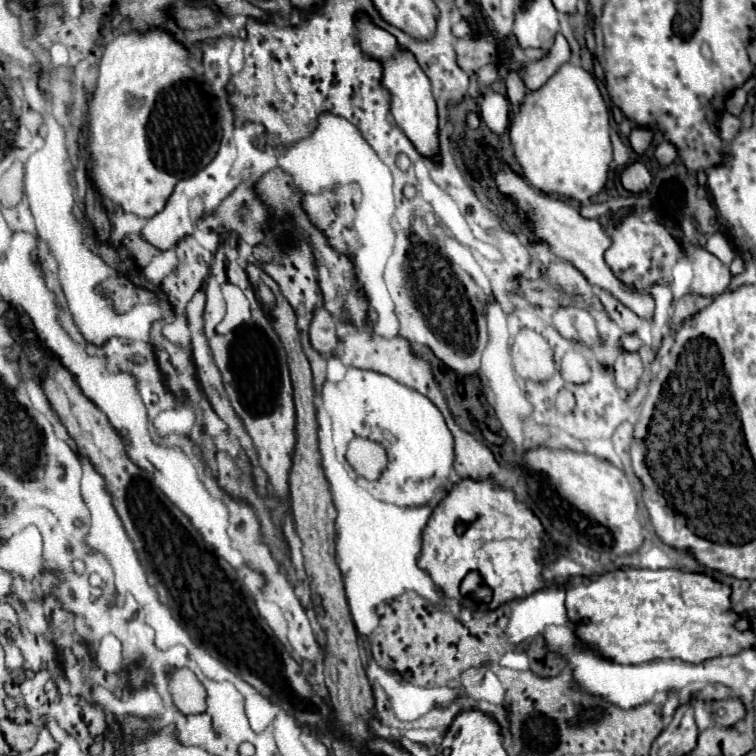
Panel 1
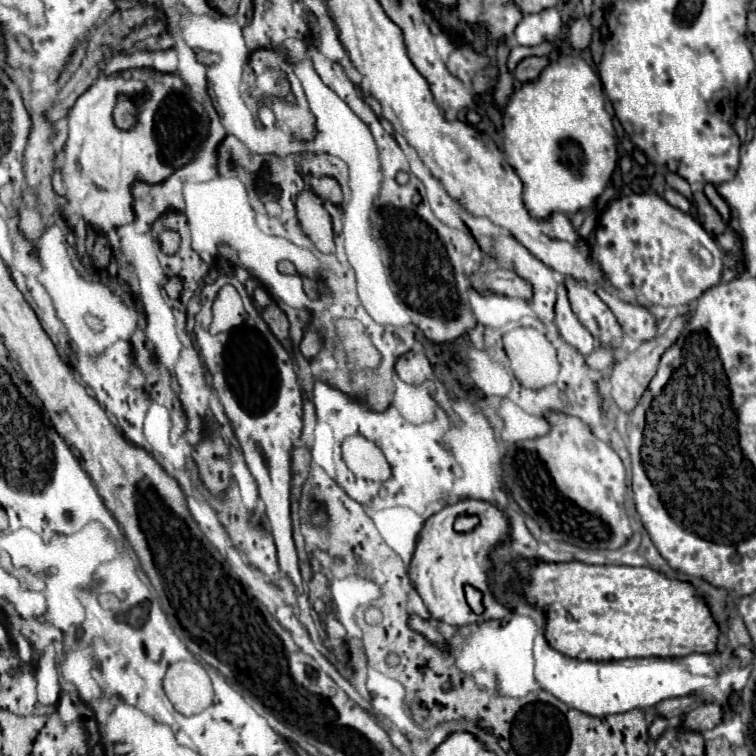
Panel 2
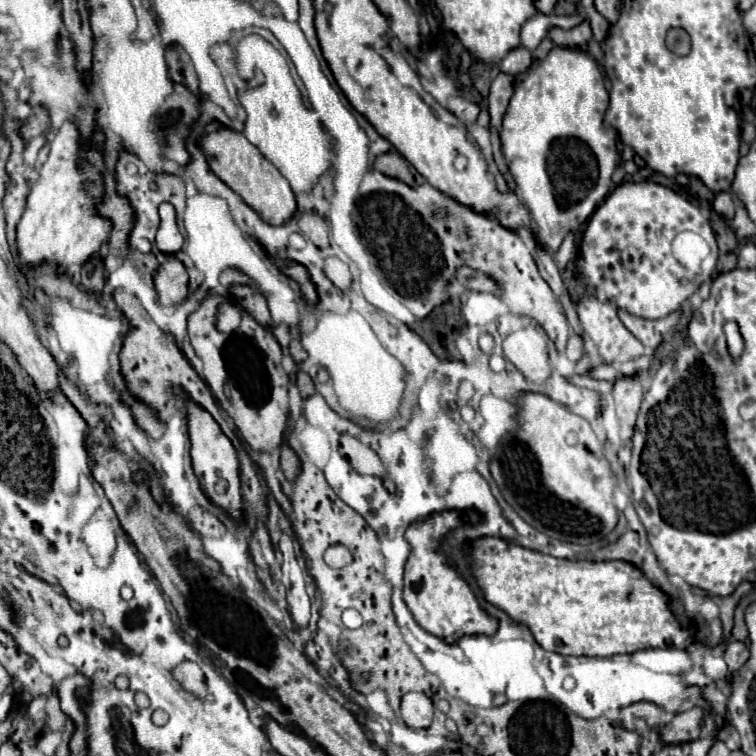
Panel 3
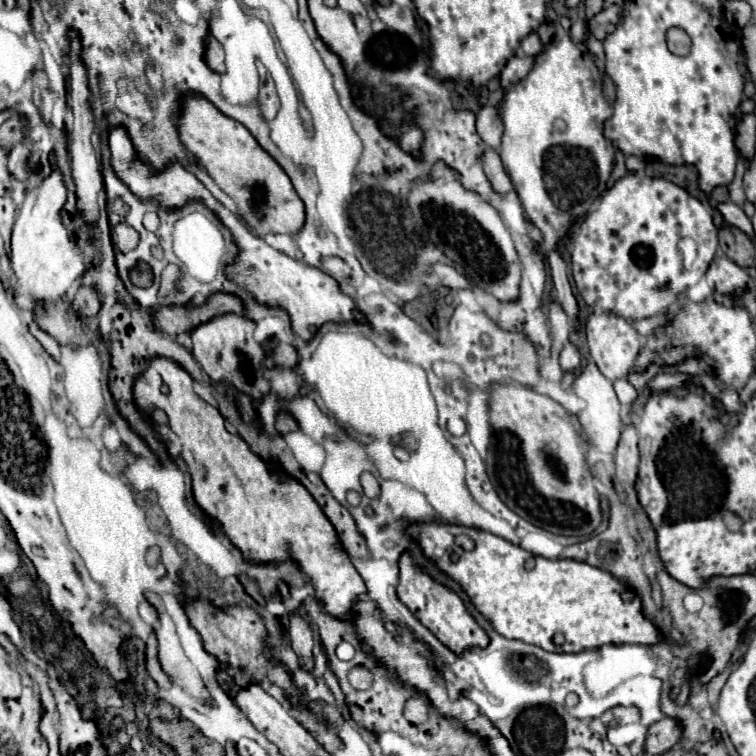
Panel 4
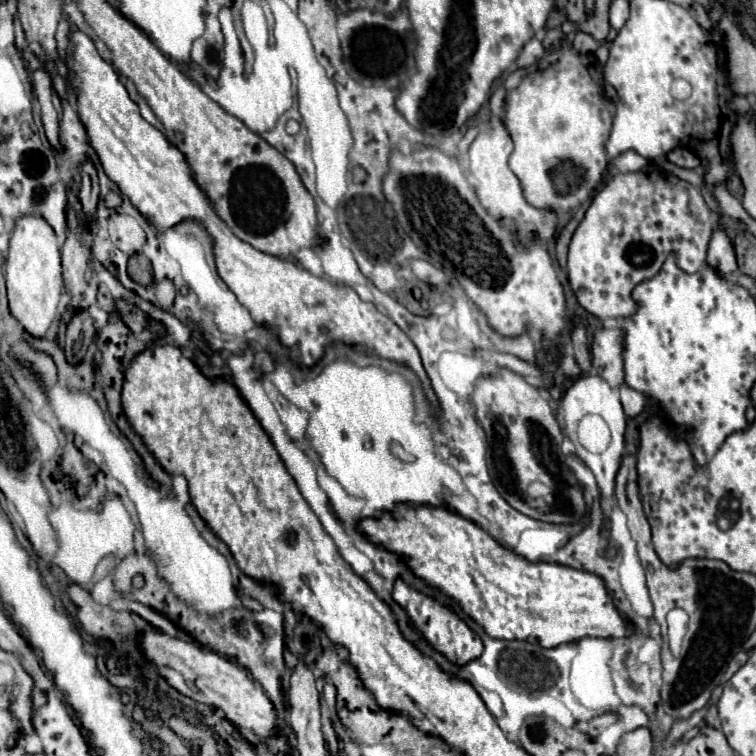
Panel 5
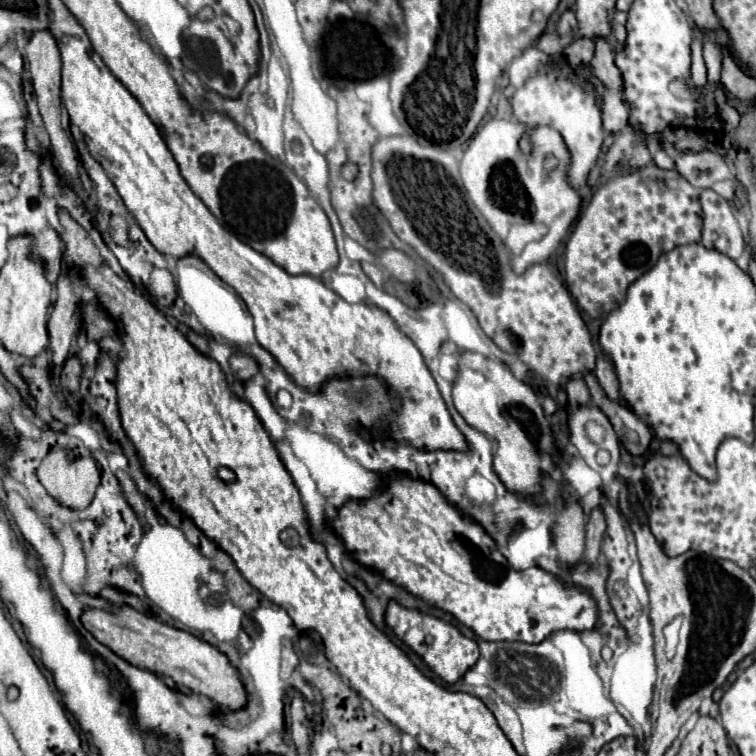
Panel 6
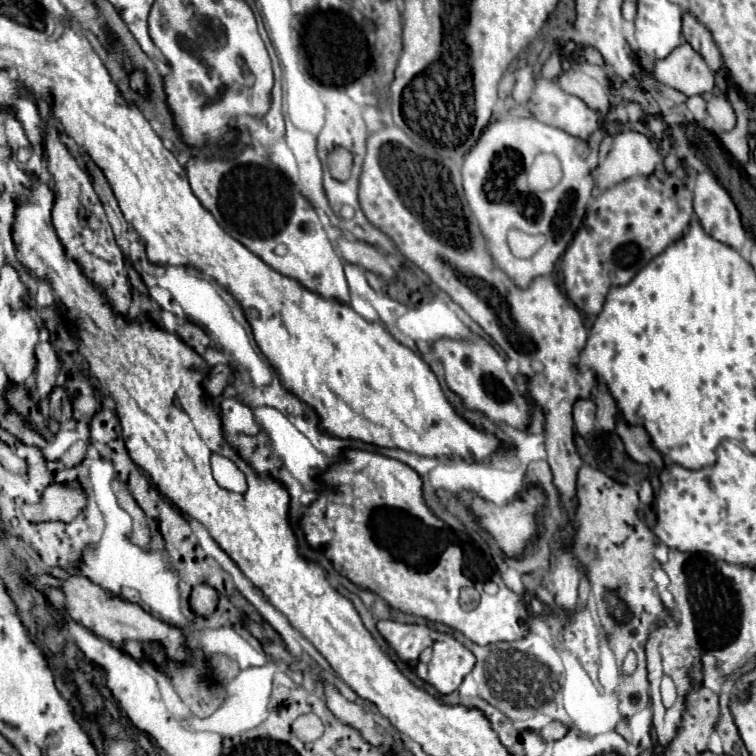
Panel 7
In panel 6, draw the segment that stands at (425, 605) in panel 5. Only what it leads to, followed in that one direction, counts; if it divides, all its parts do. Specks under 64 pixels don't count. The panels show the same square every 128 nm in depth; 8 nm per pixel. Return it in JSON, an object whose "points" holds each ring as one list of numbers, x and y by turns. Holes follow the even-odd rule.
{"points":[[392,600,388,604,386,622,404,644,408,644,438,676,442,676,450,684,454,684,480,658,478,644,474,640,466,638,454,624,440,620,440,618,434,618,430,614,424,614,420,610,404,608,396,600]]}

